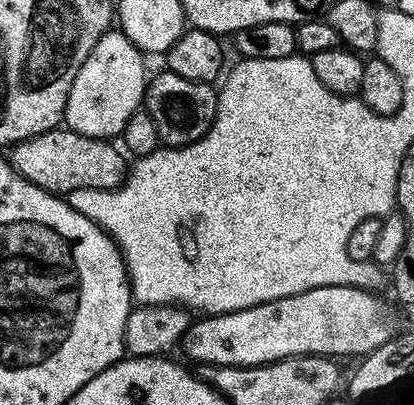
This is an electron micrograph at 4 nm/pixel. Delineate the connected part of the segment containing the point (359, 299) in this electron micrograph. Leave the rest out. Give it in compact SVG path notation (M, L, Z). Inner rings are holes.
M327 285L326 287L314 287L302 291L298 295L290 295L286 299L274 299L270 303L262 303L255 305L249 309L242 311L234 311L233 313L217 313L215 315L204 315L199 319L193 320L188 328L184 331L182 338L182 350L190 360L196 361L200 365L269 365L275 361L284 361L287 357L330 357L333 359L341 359L340 357L361 358L365 353L374 351L378 347L382 347L382 343L386 343L397 332L398 326L392 318L392 313L388 310L388 305L382 298L376 297L375 292L367 289L359 289L356 285Z

